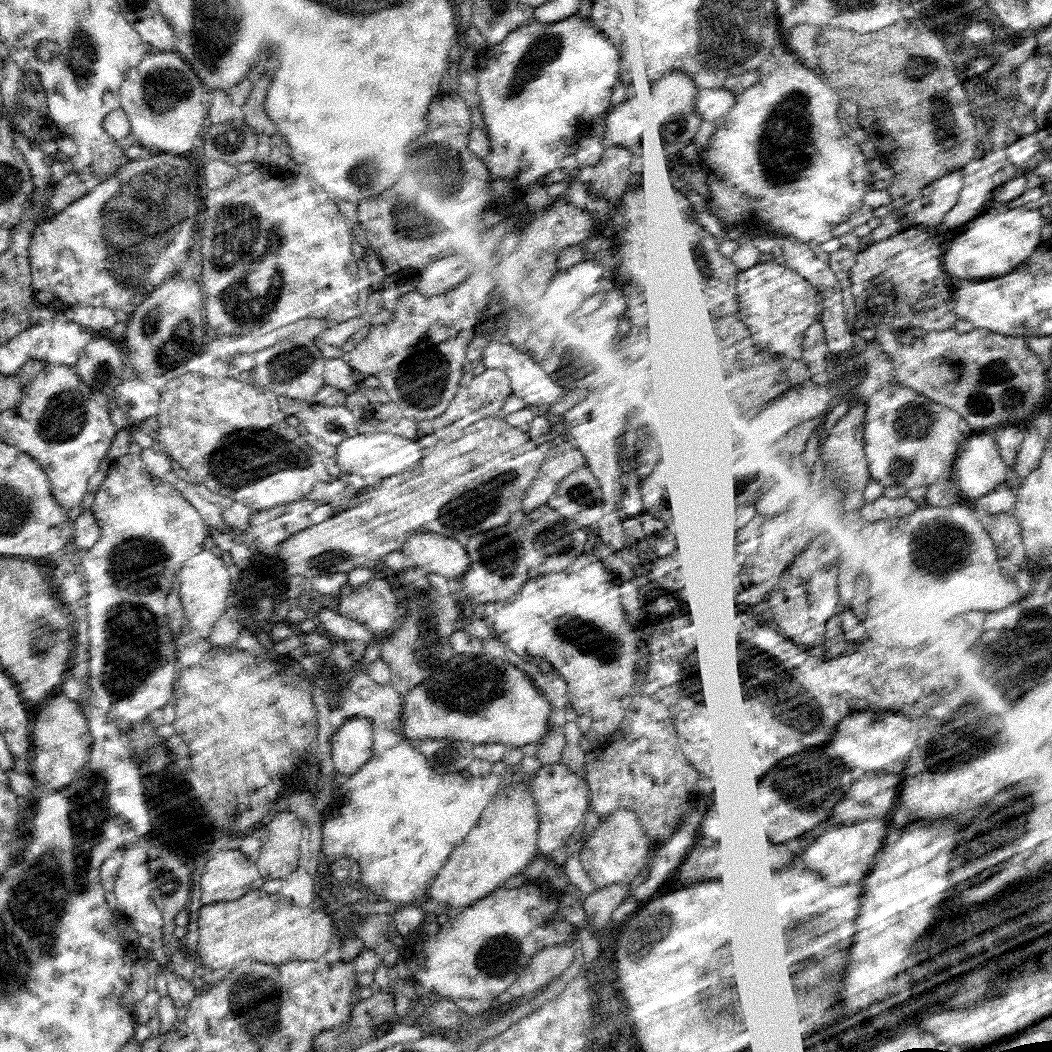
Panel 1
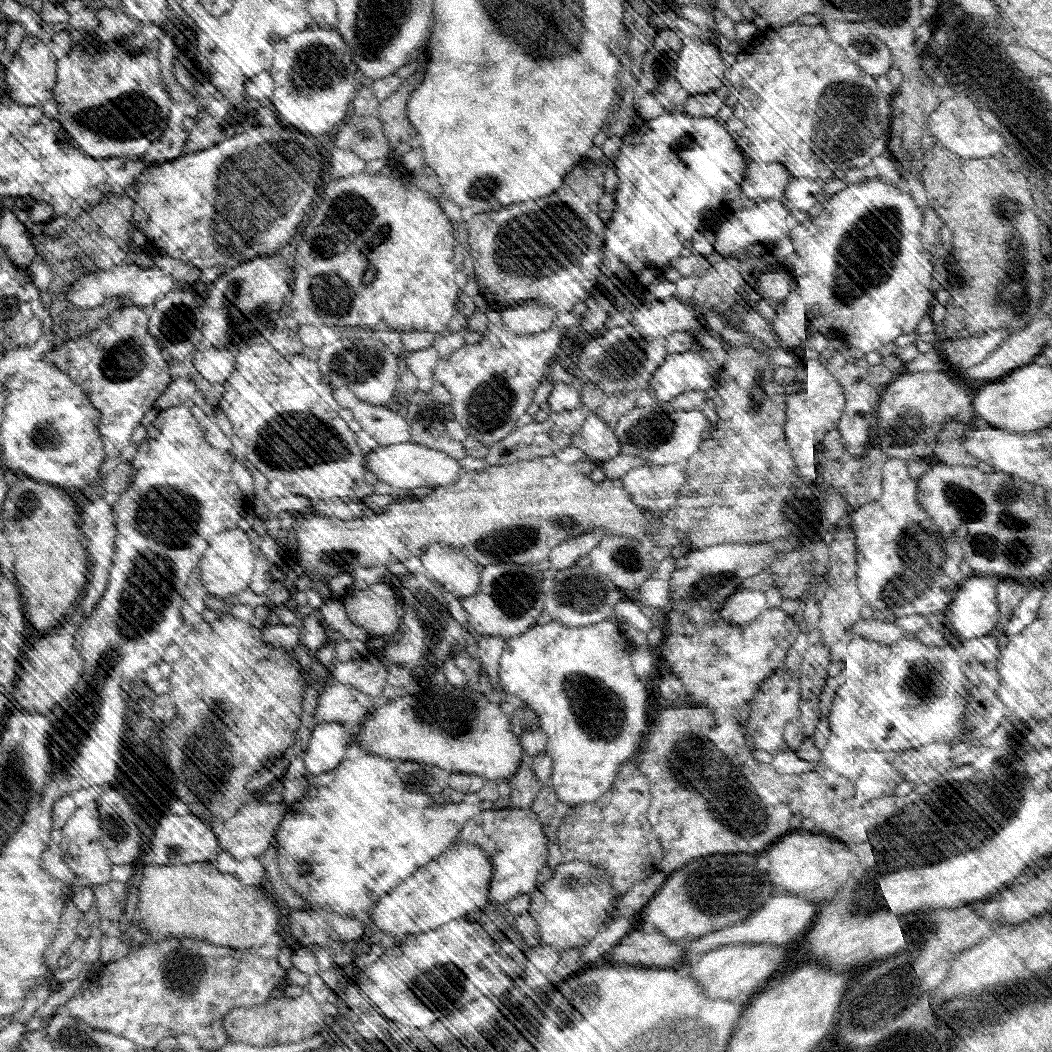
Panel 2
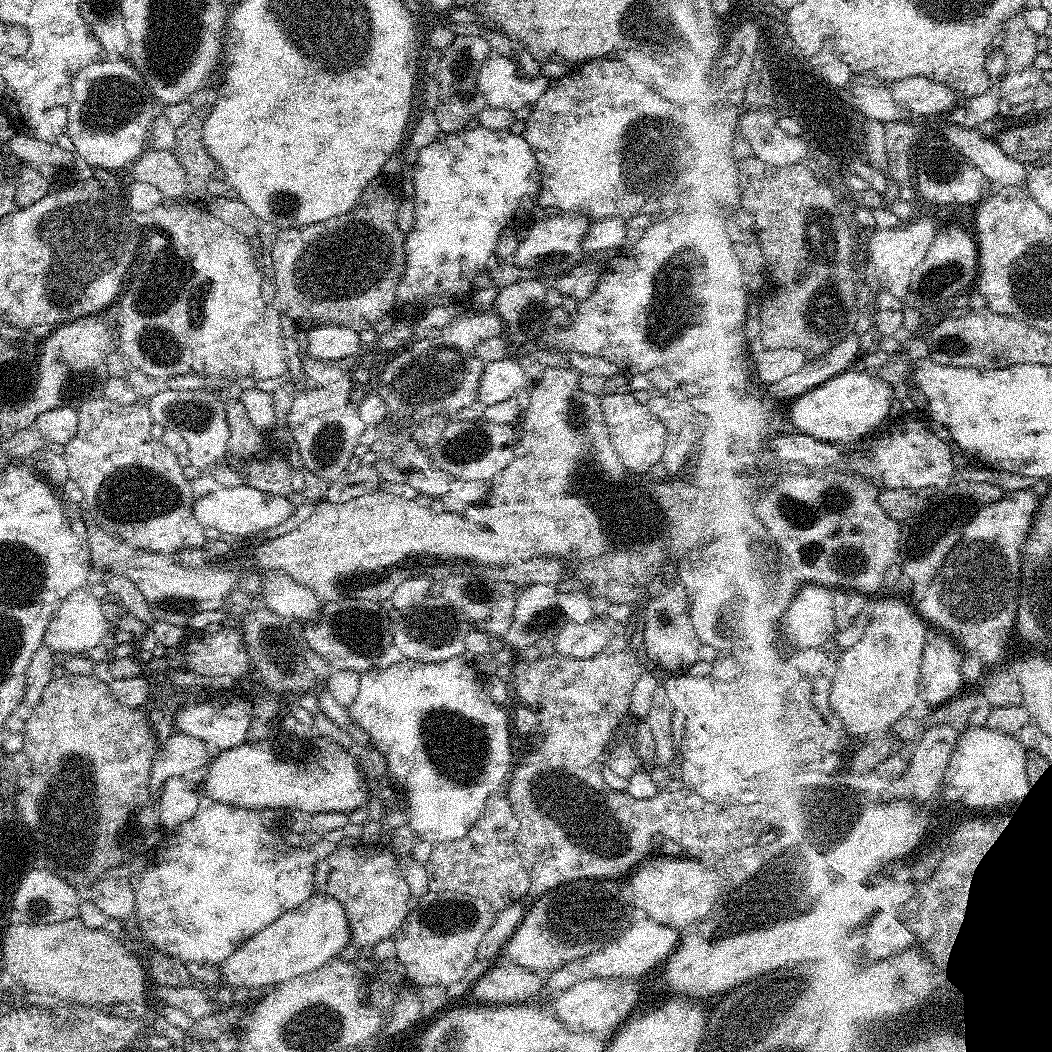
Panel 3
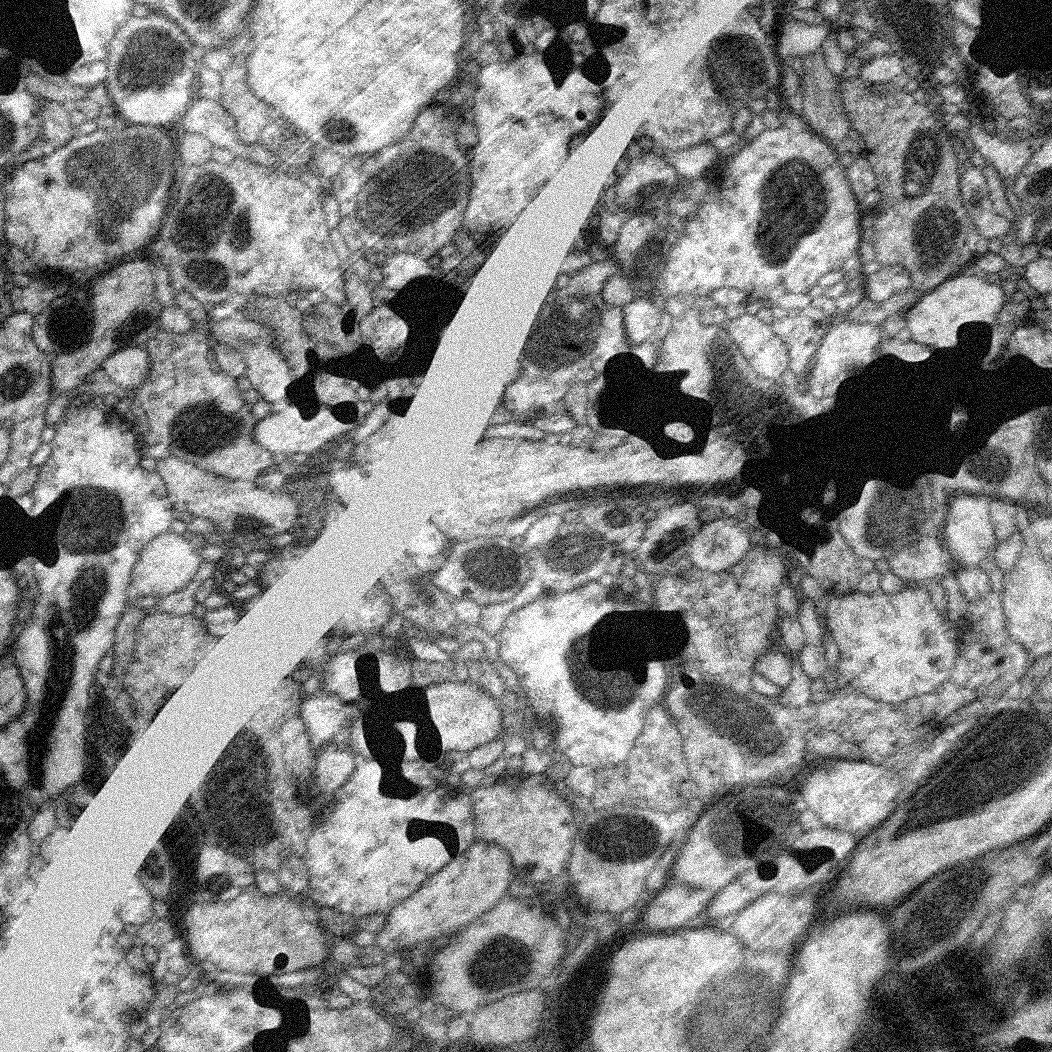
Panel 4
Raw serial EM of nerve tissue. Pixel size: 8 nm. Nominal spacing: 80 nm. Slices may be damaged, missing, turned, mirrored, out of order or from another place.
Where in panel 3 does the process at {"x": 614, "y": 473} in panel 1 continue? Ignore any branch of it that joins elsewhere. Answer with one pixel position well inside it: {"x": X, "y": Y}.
{"x": 470, "y": 493}

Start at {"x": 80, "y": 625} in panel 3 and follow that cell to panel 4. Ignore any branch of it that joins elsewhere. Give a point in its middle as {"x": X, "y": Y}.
{"x": 167, "y": 565}

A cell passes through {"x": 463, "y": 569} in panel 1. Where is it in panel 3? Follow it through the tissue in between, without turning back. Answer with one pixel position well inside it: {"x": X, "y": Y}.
{"x": 281, "y": 594}

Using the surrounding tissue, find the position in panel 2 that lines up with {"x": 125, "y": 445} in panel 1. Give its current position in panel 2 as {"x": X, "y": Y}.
{"x": 183, "y": 398}

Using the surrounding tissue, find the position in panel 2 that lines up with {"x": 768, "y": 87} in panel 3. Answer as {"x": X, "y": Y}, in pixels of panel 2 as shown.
{"x": 963, "y": 80}

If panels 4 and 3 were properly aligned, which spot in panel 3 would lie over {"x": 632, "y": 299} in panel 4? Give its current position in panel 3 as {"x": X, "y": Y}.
{"x": 500, "y": 359}

